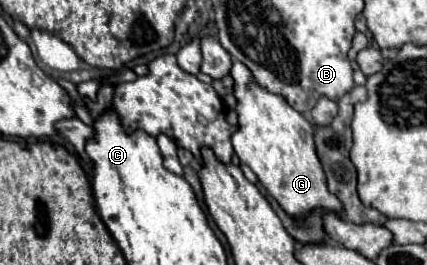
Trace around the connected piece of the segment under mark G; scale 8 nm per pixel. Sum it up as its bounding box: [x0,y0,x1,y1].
[229,61,343,217]

